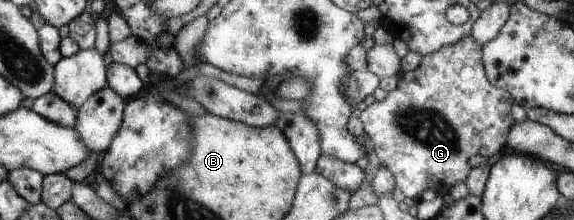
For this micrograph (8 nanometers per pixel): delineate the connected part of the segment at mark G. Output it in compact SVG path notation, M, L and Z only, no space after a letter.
M468 34L452 45L441 47L438 51L425 55L416 69L399 74L400 79L396 89L391 90L386 98L382 101L375 101L364 109L364 111L361 111L359 118L362 120L364 129L366 130L367 139L374 143L374 151L376 151L381 165L390 170L390 173L394 176L396 187L399 187L403 191L405 197L417 200L418 197L420 197L420 193L428 189L428 187L434 188L440 195L444 196L449 193L450 188L455 183L464 182L468 177L469 171L471 170L468 159L470 159L472 155L483 155L487 159L494 160L502 152L507 150L506 136L512 125L516 123L510 111L515 101L506 90L497 88L488 79L483 66L483 51L481 49L481 43L472 34Z

